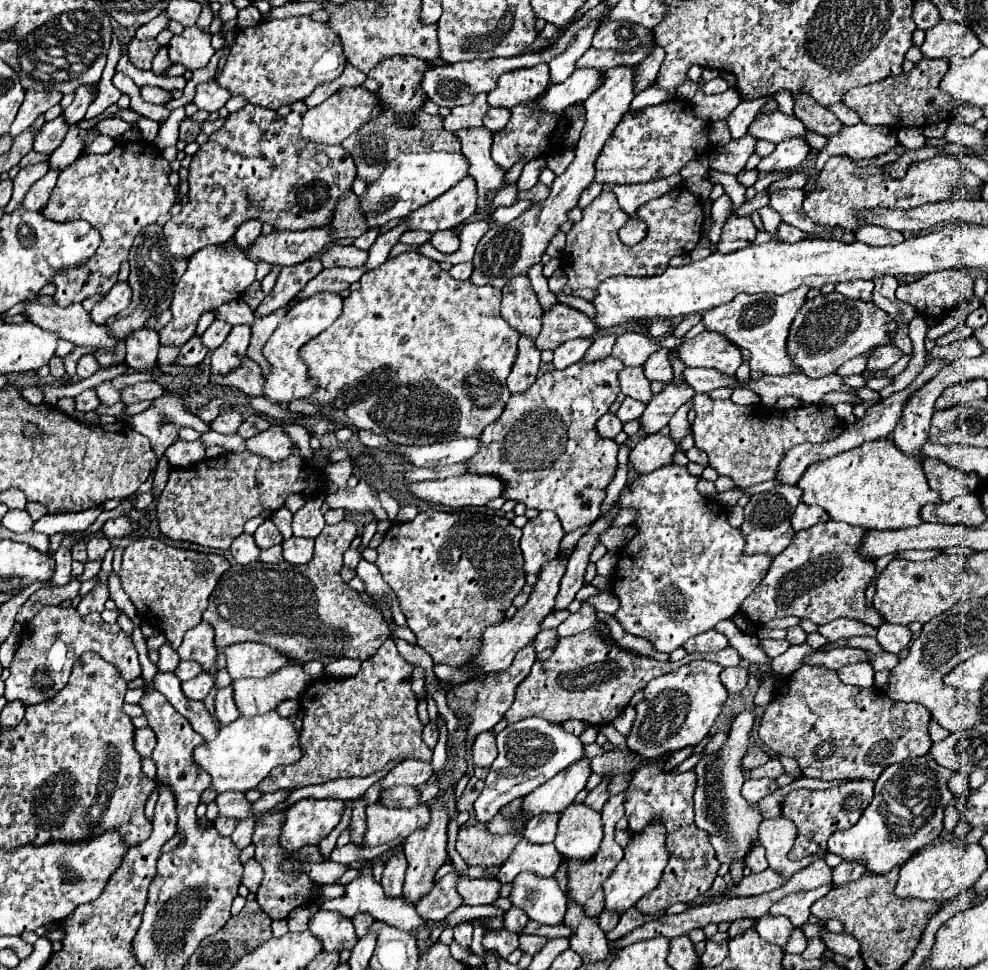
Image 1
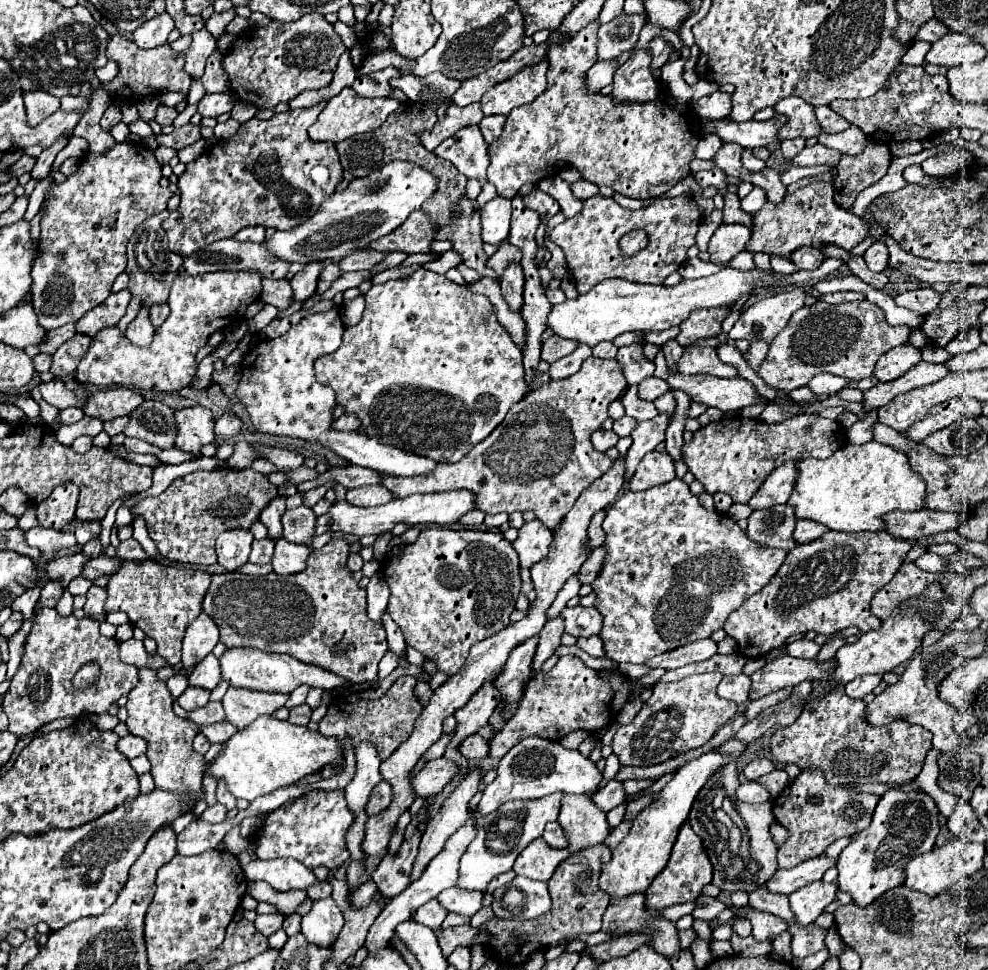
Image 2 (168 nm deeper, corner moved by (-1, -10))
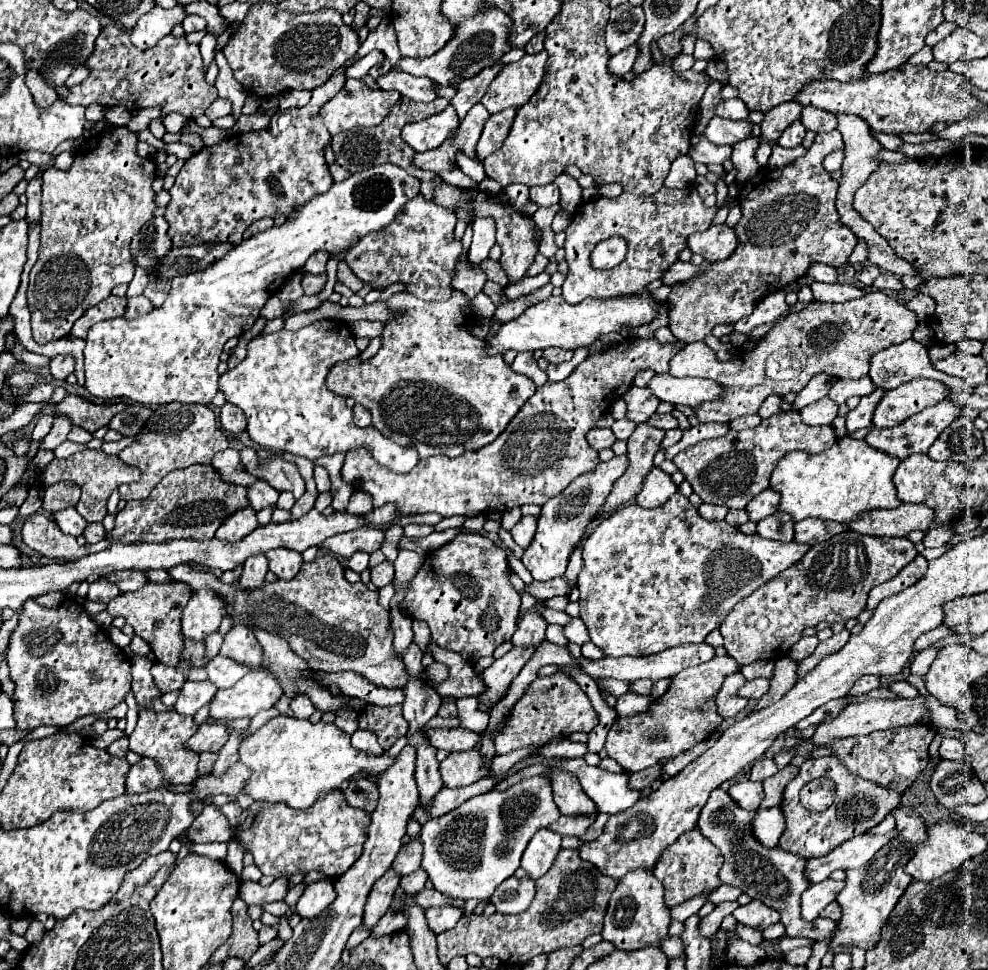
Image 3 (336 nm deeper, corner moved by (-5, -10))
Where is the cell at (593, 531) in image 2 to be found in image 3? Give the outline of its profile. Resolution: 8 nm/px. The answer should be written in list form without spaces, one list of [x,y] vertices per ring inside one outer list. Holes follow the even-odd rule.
[[[576,548],[570,556],[569,564],[564,574],[565,580],[568,583],[574,584],[577,582],[578,574],[582,569],[582,548]]]

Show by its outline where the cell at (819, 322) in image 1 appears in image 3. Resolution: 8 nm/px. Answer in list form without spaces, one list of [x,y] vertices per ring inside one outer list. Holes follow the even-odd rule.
[[[868,292],[846,304],[812,302],[808,308],[778,322],[752,350],[738,350],[726,362],[720,362],[714,350],[704,342],[686,344],[684,350],[672,358],[670,372],[678,378],[698,376],[718,382],[724,388],[722,396],[702,402],[692,410],[698,422],[730,422],[740,416],[756,414],[770,394],[798,394],[816,374],[828,374],[832,378],[868,376],[872,354],[912,338],[914,328],[916,314],[884,292]]]

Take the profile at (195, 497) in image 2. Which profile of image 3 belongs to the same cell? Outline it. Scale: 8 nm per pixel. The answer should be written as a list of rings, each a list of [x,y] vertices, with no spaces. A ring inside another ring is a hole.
[[[190,466],[184,470],[174,470],[166,474],[158,486],[150,492],[146,500],[128,502],[124,510],[116,514],[116,524],[112,532],[106,532],[106,540],[120,544],[136,542],[168,542],[180,538],[192,540],[210,540],[224,522],[236,510],[248,506],[246,488],[232,486],[220,480],[218,472],[212,466]]]

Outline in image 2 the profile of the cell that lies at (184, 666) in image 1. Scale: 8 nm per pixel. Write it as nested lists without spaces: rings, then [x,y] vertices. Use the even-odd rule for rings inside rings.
[[[210,654],[210,658],[206,658],[206,662],[200,662],[190,674],[188,674],[188,684],[190,686],[200,686],[200,688],[216,688],[216,684],[220,682],[220,662],[214,658],[214,654]]]

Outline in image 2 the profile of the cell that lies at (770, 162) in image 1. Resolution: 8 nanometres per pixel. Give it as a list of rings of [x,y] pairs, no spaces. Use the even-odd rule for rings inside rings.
[[[794,138],[794,140],[782,140],[780,142],[780,148],[782,148],[782,154],[786,160],[792,160],[794,156],[798,156],[798,152],[806,146],[806,140],[804,138]]]

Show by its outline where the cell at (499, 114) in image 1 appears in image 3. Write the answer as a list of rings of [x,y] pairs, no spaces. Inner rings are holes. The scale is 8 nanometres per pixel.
[[[508,108],[508,110],[502,110],[502,112],[496,112],[492,114],[486,124],[484,124],[484,130],[482,130],[482,136],[476,144],[476,158],[480,162],[484,162],[486,156],[490,156],[492,152],[500,150],[510,128],[512,128],[512,120],[514,120],[514,114],[516,110],[514,108]]]

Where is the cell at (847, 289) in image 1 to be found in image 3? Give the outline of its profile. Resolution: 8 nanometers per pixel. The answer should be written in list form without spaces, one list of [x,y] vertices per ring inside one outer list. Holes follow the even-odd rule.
[[[812,282],[812,294],[814,300],[824,300],[824,302],[848,302],[854,298],[862,298],[864,292],[852,284],[822,284],[822,282]]]

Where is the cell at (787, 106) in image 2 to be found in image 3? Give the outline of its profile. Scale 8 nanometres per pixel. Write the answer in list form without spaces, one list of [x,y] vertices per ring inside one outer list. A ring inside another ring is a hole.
[[[794,100],[782,102],[774,106],[772,110],[768,110],[762,120],[762,138],[766,142],[776,142],[782,130],[786,130],[786,126],[790,126],[790,122],[794,122],[794,118],[798,118],[800,112],[802,112],[802,104]]]

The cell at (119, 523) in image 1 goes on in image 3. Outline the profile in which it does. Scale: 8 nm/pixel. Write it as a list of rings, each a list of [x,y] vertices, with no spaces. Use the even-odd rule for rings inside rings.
[[[68,508],[68,510],[60,510],[56,514],[52,514],[54,522],[58,524],[58,528],[64,532],[64,534],[70,534],[70,536],[80,536],[82,530],[86,528],[86,520],[76,512],[76,508]]]

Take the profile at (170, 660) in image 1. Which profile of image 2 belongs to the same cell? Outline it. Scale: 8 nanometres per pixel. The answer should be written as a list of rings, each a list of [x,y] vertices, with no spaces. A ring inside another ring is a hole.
[[[178,672],[178,674],[174,674],[172,678],[168,678],[166,680],[166,686],[168,686],[168,690],[170,690],[170,694],[174,696],[174,698],[178,698],[186,688],[188,688],[188,682],[186,682],[186,674],[182,674],[182,672]]]

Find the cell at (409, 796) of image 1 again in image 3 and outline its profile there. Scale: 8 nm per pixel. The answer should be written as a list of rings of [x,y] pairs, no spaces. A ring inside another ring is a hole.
[[[358,778],[350,780],[344,788],[344,798],[348,806],[352,808],[362,808],[364,812],[372,814],[376,810],[376,800],[378,800],[378,786],[372,780]]]

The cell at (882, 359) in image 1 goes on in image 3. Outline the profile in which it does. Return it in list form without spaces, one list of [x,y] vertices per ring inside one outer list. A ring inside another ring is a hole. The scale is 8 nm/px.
[[[906,340],[902,344],[894,344],[890,348],[876,352],[870,358],[868,376],[878,388],[884,390],[900,386],[902,382],[908,382],[912,378],[932,378],[958,391],[964,390],[966,386],[964,380],[944,376],[938,370],[934,370],[928,358],[928,348],[916,340]]]

